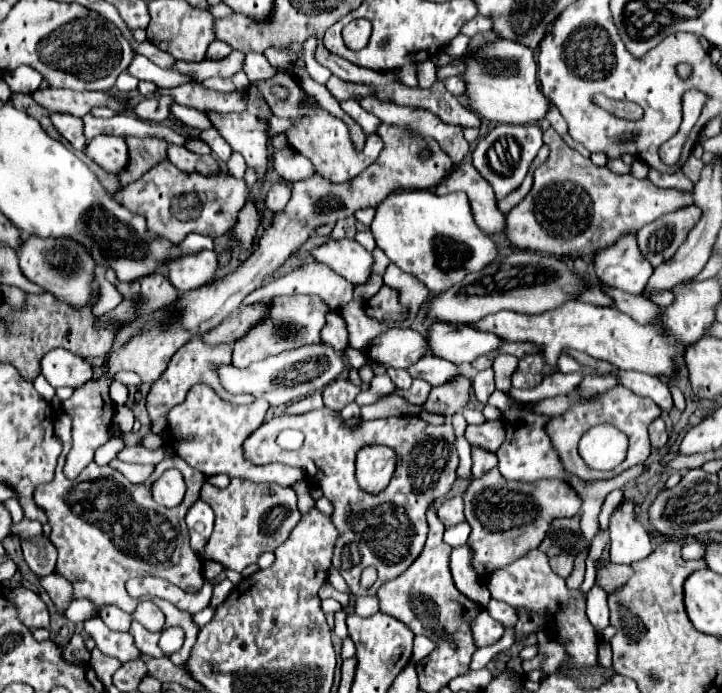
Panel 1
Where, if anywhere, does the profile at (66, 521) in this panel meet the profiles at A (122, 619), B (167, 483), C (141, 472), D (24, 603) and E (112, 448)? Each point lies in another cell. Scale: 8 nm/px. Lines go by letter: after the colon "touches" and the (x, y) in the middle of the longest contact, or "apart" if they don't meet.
A: touches (116, 607)
B: touches (184, 492)
C: touches (124, 475)
D: apart
E: touches (98, 464)

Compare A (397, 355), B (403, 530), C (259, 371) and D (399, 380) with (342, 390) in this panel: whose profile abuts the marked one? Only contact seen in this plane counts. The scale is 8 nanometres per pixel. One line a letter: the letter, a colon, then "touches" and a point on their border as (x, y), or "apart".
A: apart
B: touches (331, 409)
C: touches (331, 381)
D: apart

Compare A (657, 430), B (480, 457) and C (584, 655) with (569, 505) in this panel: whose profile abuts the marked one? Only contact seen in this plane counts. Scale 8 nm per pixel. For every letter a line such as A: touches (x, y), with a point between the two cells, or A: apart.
A: apart
B: touches (484, 472)
C: touches (510, 563)

